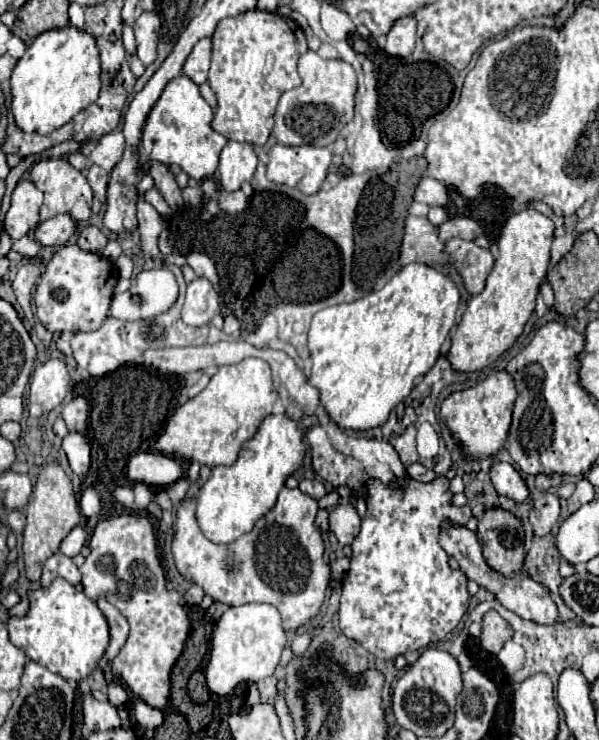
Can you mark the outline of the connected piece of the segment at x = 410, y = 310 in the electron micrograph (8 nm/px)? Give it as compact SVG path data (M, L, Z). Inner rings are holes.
M414 262L396 272L376 292L376 300L354 300L316 312L308 330L308 350L312 360L308 382L318 388L320 404L328 412L332 424L356 432L382 426L392 408L412 392L416 378L424 376L438 360L440 348L456 320L458 304L460 294L450 278L426 264Z

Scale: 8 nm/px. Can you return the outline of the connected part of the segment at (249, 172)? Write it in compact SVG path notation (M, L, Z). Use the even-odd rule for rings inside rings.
M230 140L220 154L220 184L226 192L240 190L244 182L250 182L256 172L256 152L248 142Z

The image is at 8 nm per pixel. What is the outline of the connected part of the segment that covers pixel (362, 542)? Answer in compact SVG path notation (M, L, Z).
M440 476L430 484L416 482L408 478L406 482L394 480L392 484L382 484L380 480L366 482L368 488L368 510L362 518L360 534L352 542L350 570L342 580L340 598L340 628L342 632L362 644L376 658L388 660L400 654L426 648L436 644L450 634L468 610L470 594L466 590L466 576L462 570L452 570L448 566L448 554L438 544L440 526L446 520L454 524L466 524L472 516L468 506L452 506L448 478Z

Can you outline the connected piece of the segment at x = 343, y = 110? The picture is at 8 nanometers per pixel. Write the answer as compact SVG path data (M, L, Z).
M308 50L298 60L298 72L302 84L282 94L276 108L276 124L272 136L284 146L330 146L340 130L354 116L354 94L356 94L356 72L344 60L326 60L316 52Z

